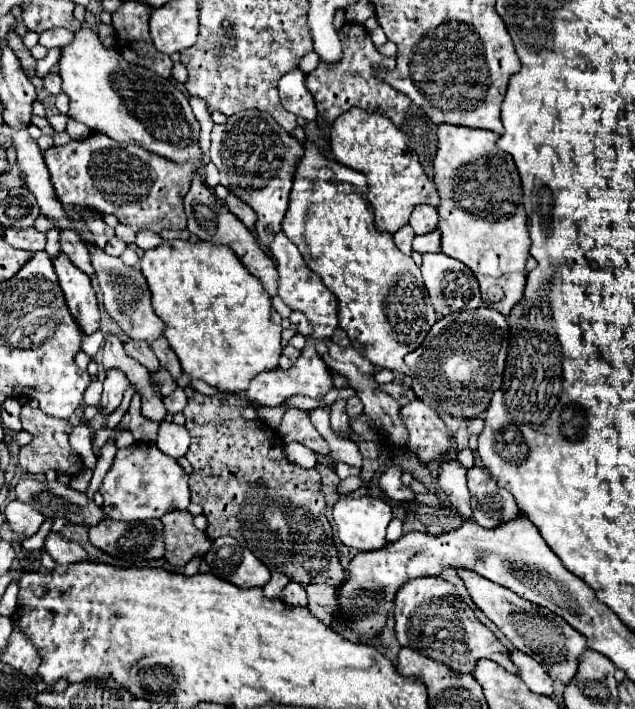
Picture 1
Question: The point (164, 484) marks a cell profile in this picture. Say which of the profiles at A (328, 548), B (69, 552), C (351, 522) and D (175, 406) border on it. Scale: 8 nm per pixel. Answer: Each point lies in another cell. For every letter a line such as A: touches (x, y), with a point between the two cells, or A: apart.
A: touches (189, 488)
B: apart
C: apart
D: apart

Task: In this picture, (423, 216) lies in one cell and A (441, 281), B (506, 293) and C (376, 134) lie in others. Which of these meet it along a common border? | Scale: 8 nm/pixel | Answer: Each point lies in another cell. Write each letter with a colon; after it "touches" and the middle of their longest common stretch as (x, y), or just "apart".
A: apart
B: touches (438, 217)
C: touches (419, 205)

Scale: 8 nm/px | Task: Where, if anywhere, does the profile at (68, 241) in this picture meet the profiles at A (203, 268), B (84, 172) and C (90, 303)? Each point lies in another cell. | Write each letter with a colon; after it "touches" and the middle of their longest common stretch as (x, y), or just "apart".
A: apart
B: apart
C: touches (75, 265)

